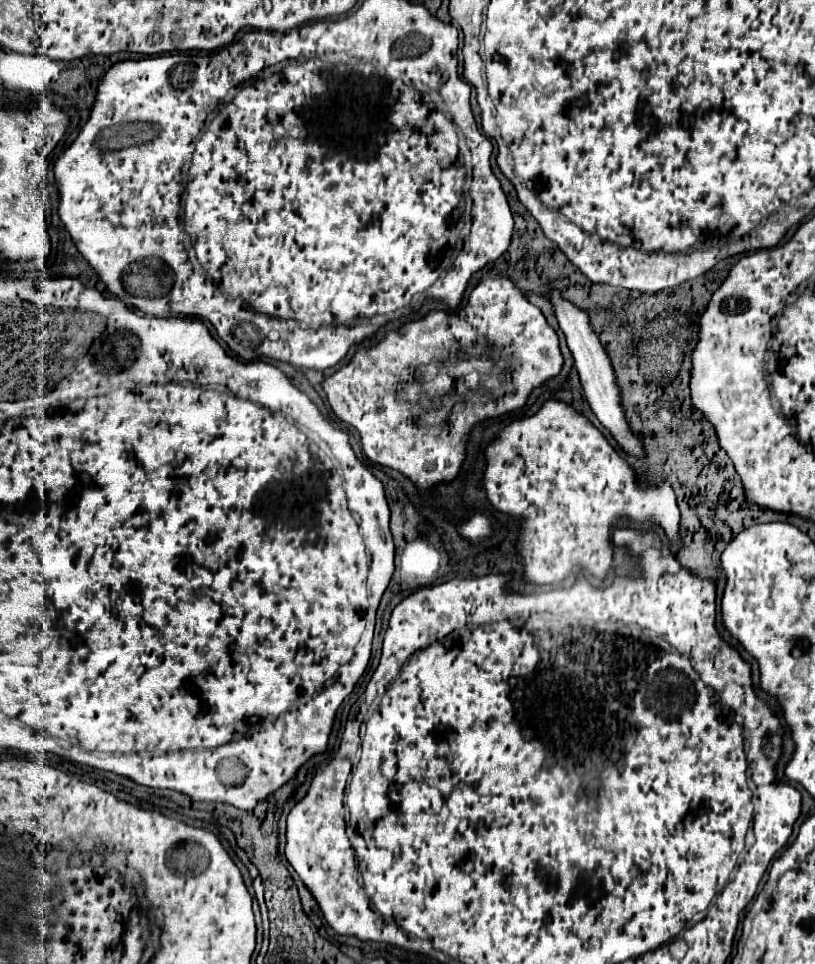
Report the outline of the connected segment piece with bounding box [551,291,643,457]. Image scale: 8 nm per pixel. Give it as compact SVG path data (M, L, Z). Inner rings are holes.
M557 291L551 293L551 303L555 305L555 315L559 319L559 327L561 331L565 333L567 337L567 345L573 353L573 359L575 359L575 369L581 377L581 385L583 385L583 391L585 391L585 397L593 409L593 413L597 415L597 419L613 433L613 437L617 439L617 443L629 451L631 455L637 455L641 457L643 455L643 449L641 449L641 443L639 439L633 435L633 431L629 429L629 425L625 423L625 417L623 417L623 407L621 407L621 399L619 399L619 389L615 385L615 375L611 371L611 361L605 353L605 349L601 347L597 335L591 331L591 325L587 321L587 313L581 311L579 307L571 305L569 301L563 301L559 297Z

